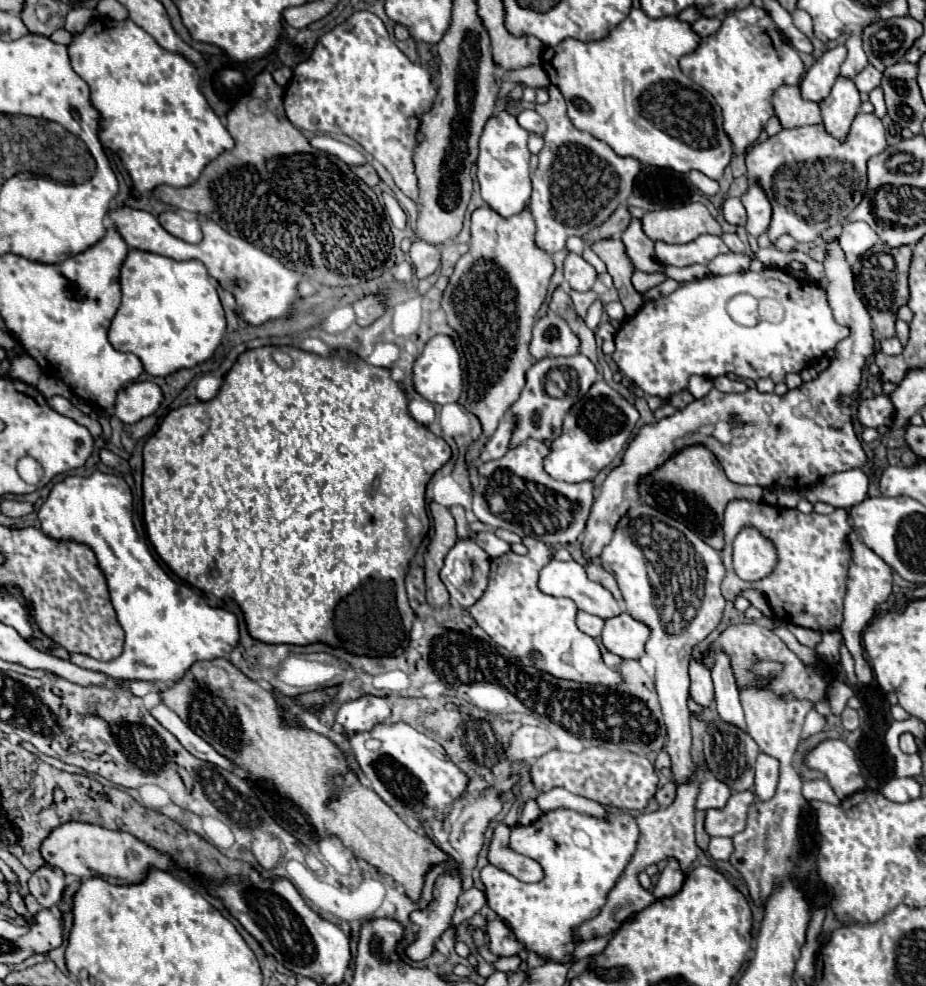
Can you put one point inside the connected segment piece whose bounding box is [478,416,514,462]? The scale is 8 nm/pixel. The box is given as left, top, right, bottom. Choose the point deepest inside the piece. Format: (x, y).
(497, 446)

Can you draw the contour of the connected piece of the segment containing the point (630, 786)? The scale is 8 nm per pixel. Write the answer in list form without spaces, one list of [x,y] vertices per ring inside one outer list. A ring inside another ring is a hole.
[[[586,748],[580,754],[550,750],[530,764],[530,778],[538,792],[548,792],[560,786],[578,796],[600,802],[602,806],[620,810],[644,810],[658,790],[658,776],[648,758],[606,748]]]

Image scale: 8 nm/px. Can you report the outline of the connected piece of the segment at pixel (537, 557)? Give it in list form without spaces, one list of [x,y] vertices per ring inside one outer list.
[[[526,536],[522,542],[528,546],[526,556],[508,552],[492,560],[490,584],[482,598],[468,608],[472,618],[496,644],[506,648],[526,666],[534,666],[552,674],[554,678],[574,680],[580,684],[622,684],[622,674],[604,664],[596,640],[578,630],[578,606],[570,598],[554,598],[538,588],[540,570],[552,560],[550,546],[530,536]]]

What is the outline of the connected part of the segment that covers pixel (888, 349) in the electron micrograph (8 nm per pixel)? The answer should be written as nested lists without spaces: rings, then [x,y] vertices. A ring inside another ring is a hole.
[[[888,338],[888,340],[882,340],[882,352],[884,354],[902,354],[902,350],[904,350],[904,346],[900,344],[900,340],[898,338]]]

